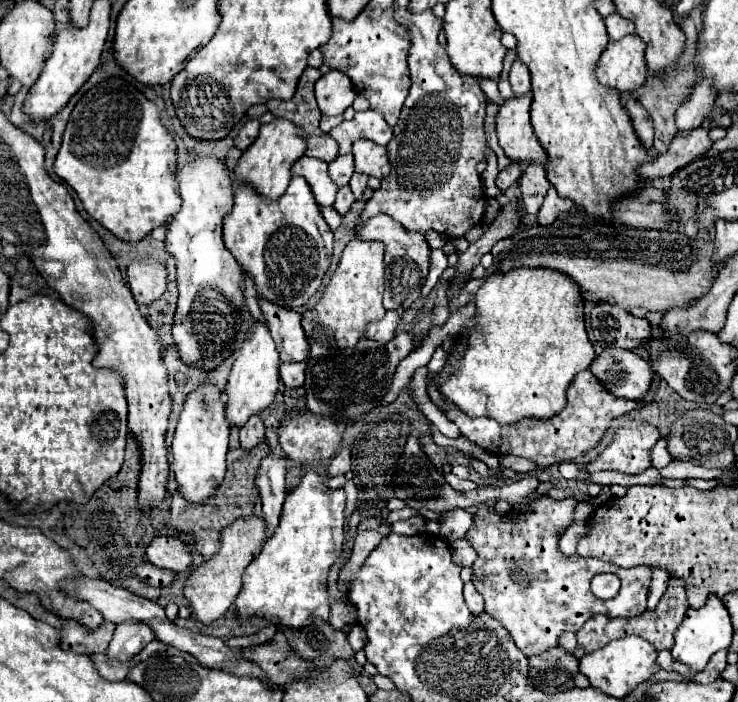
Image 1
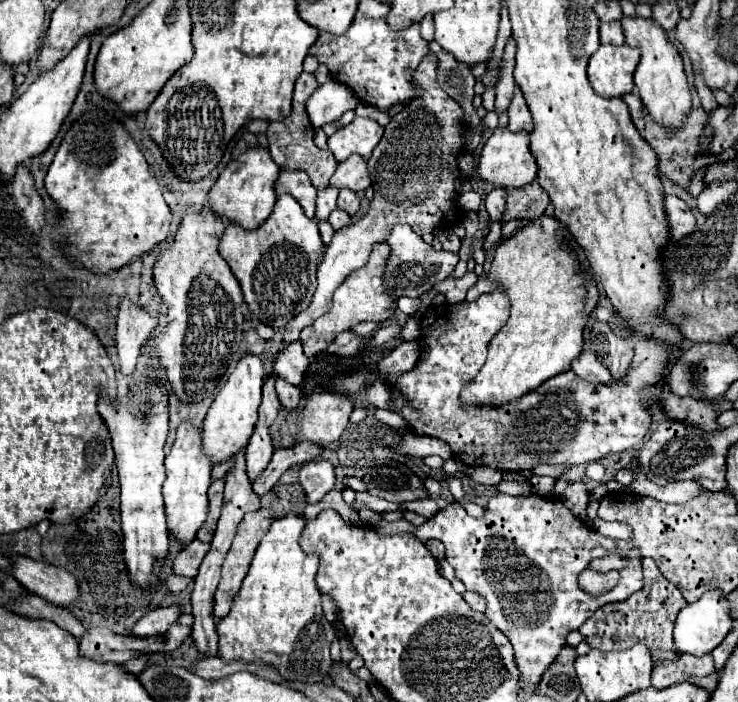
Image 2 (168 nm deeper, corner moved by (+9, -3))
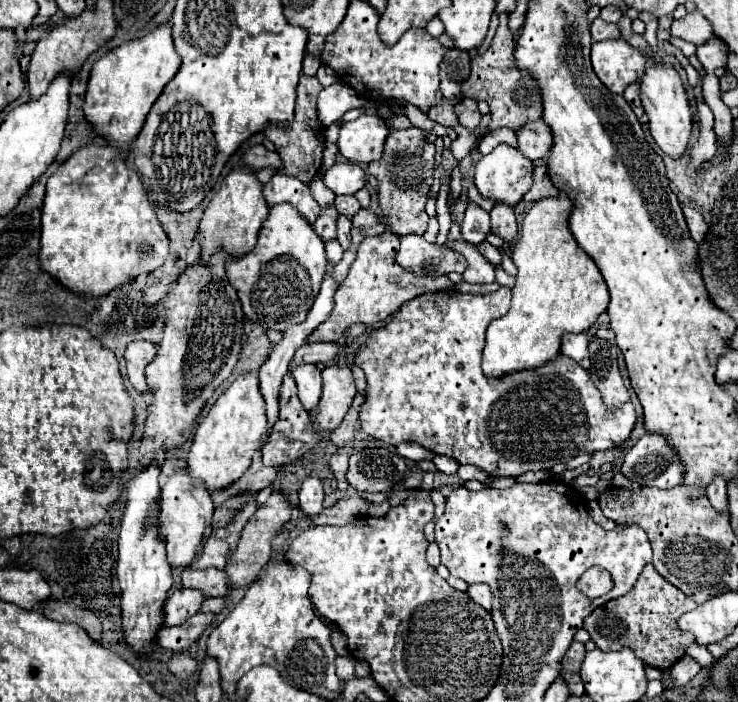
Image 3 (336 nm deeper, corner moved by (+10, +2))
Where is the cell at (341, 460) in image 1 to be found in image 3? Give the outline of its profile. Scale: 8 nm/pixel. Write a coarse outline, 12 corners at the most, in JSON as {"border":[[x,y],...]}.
{"border":[[310,476],[300,488],[300,510],[322,512],[322,480]]}

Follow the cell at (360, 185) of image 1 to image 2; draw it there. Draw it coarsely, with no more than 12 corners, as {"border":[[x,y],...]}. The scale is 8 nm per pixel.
{"border":[[341,189],[337,207],[349,215],[359,211],[359,195]]}

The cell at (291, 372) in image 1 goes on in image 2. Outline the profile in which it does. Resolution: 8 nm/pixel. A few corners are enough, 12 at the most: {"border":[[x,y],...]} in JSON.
{"border":[[277,377],[275,389],[283,409],[301,401],[299,387]]}

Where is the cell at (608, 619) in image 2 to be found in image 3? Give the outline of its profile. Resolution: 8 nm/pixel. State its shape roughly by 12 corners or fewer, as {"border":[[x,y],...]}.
{"border":[[648,564],[628,594],[584,620],[604,652],[670,670],[696,602]]}

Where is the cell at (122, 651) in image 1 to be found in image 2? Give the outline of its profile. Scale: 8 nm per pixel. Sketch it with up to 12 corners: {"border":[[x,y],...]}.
{"border":[[177,607],[143,615],[131,635],[145,639],[163,635],[177,621]]}

